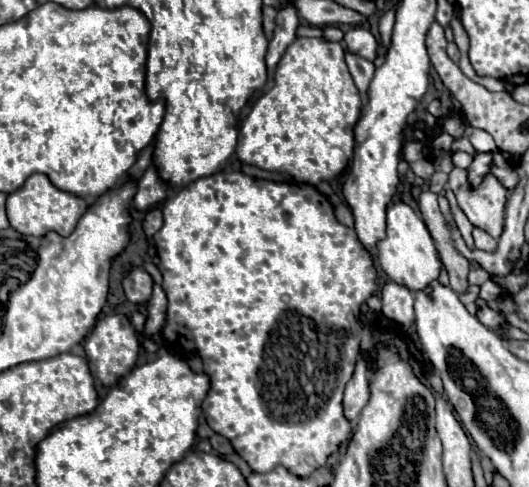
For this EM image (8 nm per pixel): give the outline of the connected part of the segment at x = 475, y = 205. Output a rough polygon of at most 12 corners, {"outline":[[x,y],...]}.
{"outline":[[454,167],[448,187],[474,227],[502,235],[508,189]]}

